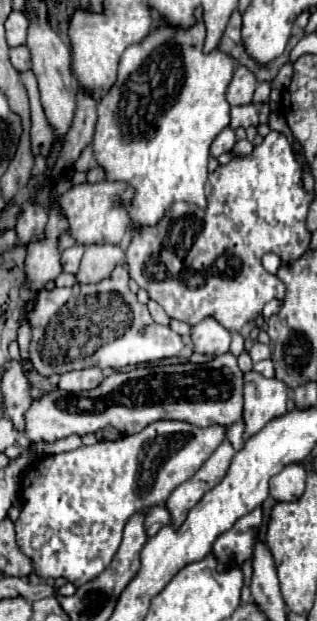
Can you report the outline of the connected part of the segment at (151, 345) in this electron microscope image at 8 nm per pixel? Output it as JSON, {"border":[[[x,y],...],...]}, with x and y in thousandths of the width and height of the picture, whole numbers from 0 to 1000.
{"border":[[[369,430],[350,446],[293,459],[243,456],[230,462],[129,465],[117,472],[85,520],[98,523],[91,578],[123,604],[199,604],[268,591],[382,594],[394,588],[470,585],[571,568],[571,539],[495,523],[464,491],[438,488],[407,469],[401,452],[401,433]]]}

